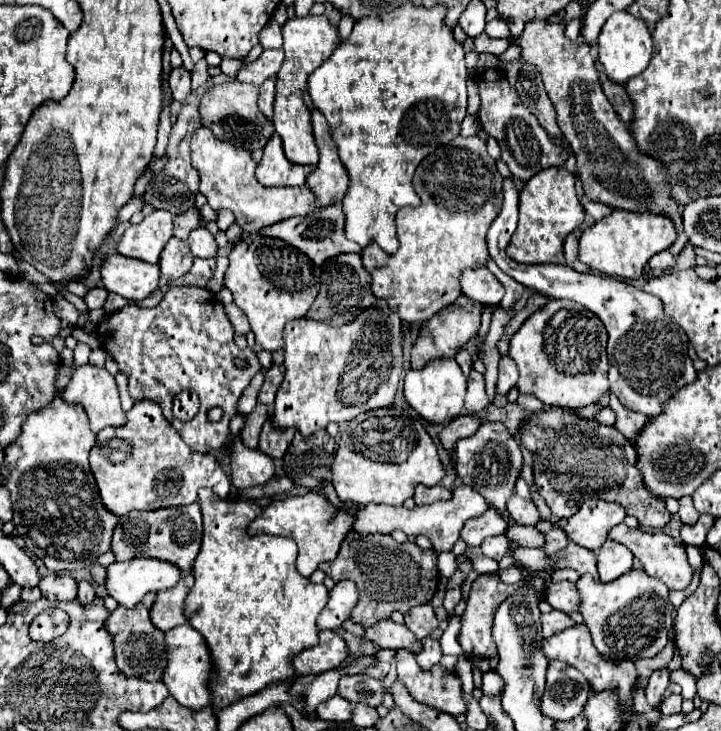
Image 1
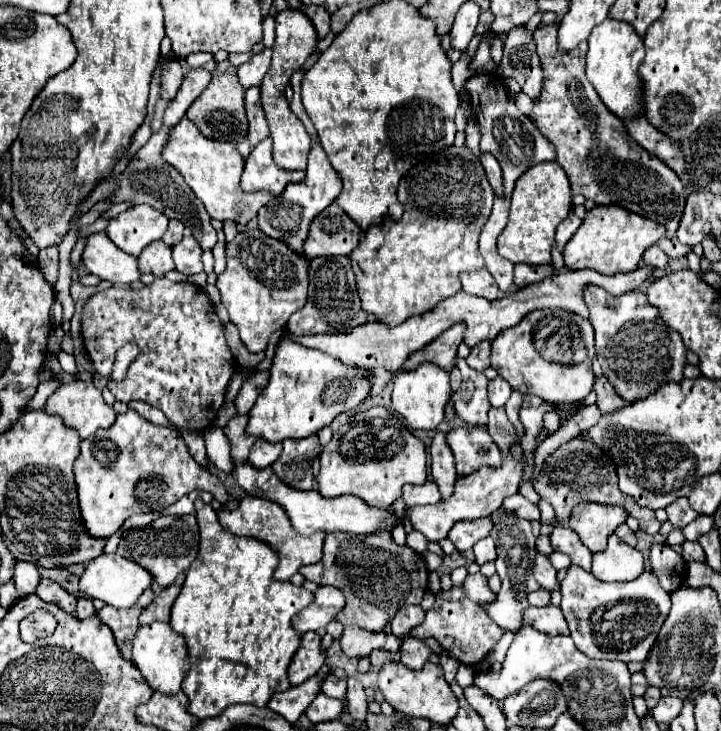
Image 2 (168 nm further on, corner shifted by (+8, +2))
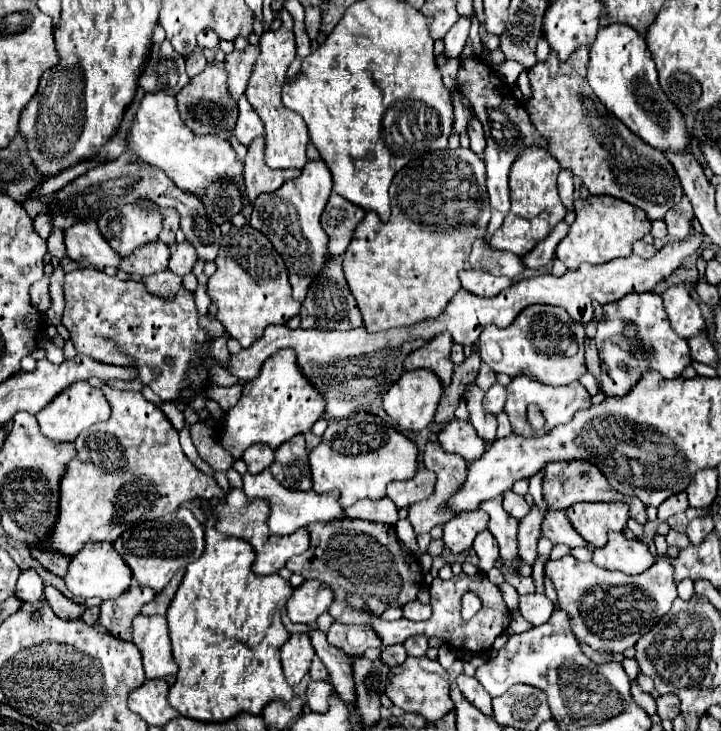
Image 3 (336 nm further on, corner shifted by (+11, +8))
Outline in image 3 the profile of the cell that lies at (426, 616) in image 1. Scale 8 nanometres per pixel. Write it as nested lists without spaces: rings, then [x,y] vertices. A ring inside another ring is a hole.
[[[414,600],[414,602],[408,602],[408,604],[402,608],[402,614],[404,614],[404,618],[418,622],[418,620],[426,620],[426,618],[432,614],[432,609],[428,604],[422,604],[418,602],[418,600]]]

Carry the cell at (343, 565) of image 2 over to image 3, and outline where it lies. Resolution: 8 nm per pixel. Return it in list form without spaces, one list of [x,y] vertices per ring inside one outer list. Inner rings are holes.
[[[344,518],[344,522],[316,522],[312,526],[308,526],[310,532],[310,548],[302,554],[302,556],[292,556],[286,562],[286,568],[294,574],[300,574],[302,578],[314,578],[314,580],[322,580],[328,582],[336,594],[336,602],[328,608],[330,616],[336,622],[342,624],[362,624],[362,626],[370,626],[374,616],[382,616],[382,612],[386,608],[402,608],[406,602],[416,600],[416,594],[422,586],[422,568],[420,568],[420,560],[416,554],[404,552],[400,548],[398,536],[394,526],[390,524],[380,524],[380,522],[370,522],[370,520],[354,520],[354,518]],[[350,594],[356,594],[364,600],[366,610],[358,610],[352,608],[346,600]]]

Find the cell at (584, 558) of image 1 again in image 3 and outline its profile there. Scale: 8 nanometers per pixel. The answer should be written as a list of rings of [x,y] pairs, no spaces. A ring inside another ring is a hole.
[[[550,510],[550,514],[544,518],[542,534],[552,544],[566,544],[570,548],[586,546],[584,538],[580,538],[580,534],[576,534],[574,526],[568,522],[568,516],[564,512],[558,512],[558,510]]]

